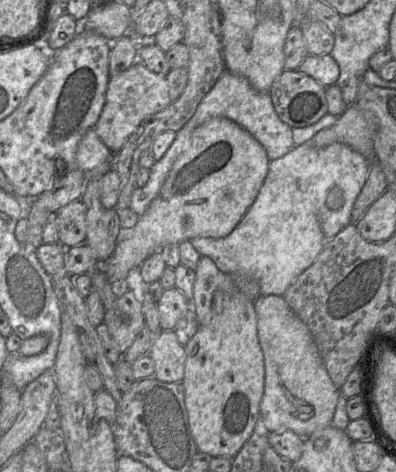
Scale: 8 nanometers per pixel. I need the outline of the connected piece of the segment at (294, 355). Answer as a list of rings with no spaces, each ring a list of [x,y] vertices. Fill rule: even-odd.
[[[260,295],[254,301],[257,335],[264,357],[264,392],[260,402],[258,425],[266,432],[292,430],[307,438],[315,431],[332,425],[340,388],[330,379],[317,345],[307,325],[289,308],[282,296]]]

